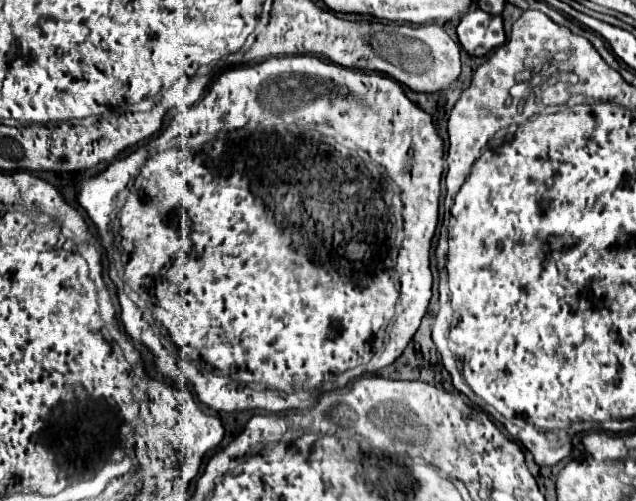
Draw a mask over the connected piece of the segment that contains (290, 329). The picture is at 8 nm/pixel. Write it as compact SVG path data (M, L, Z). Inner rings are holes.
M314 55L270 57L262 63L246 65L246 67L238 67L238 69L230 69L230 71L222 73L212 83L206 97L200 103L196 103L194 107L190 107L182 113L176 113L170 127L164 129L160 135L166 137L166 143L162 143L160 151L156 151L156 147L154 147L154 151L150 151L150 159L148 159L150 147L148 145L140 147L134 153L130 153L128 157L112 161L100 175L84 181L80 187L80 193L78 193L78 203L86 209L88 217L98 227L100 235L104 235L110 229L110 221L112 221L112 213L116 209L118 193L122 189L126 189L126 185L138 175L138 179L134 179L134 183L130 183L130 197L112 225L112 231L116 231L118 239L120 239L118 245L124 253L122 259L126 259L124 279L142 297L142 301L148 303L158 327L162 325L162 331L168 335L170 343L178 349L178 355L190 363L184 363L182 359L178 359L178 355L166 351L162 347L158 335L154 335L150 327L144 329L144 311L128 295L118 295L120 297L120 321L124 323L124 329L133 342L146 345L154 353L156 367L160 373L172 375L172 377L184 375L188 381L192 381L198 399L214 411L232 413L232 411L246 411L246 409L264 409L264 411L278 413L278 411L286 411L286 409L306 409L308 407L306 401L312 403L308 391L316 389L324 381L326 373L342 373L346 369L362 365L362 367L358 367L358 375L364 375L364 373L372 373L372 371L378 371L378 369L394 363L402 355L404 347L408 345L408 341L416 333L420 319L424 317L424 313L428 309L428 301L432 297L432 291L430 291L432 289L432 273L430 273L430 245L432 243L430 241L434 237L436 223L438 223L440 177L444 171L444 159L442 159L444 143L434 129L432 117L428 113L424 113L418 105L414 105L404 95L402 87L394 79L378 75L378 73L346 69L346 67L334 65L332 62L322 61ZM390 179L398 185L400 199L404 203L402 247L400 247L398 225L396 225L394 209L392 209L394 189L392 189ZM354 239L356 239L358 249L356 249L356 253L354 253L354 249L350 253L348 245ZM398 275L400 275L400 311L398 311ZM382 347L384 347L384 351L380 355L374 355ZM192 363L198 363L198 367L202 371L206 371L206 365L208 365L208 371L214 371L214 375L226 375L230 379L206 379L200 375L196 377L196 367ZM252 381L264 383L266 389L254 389L250 385L244 385L244 383L252 383Z

